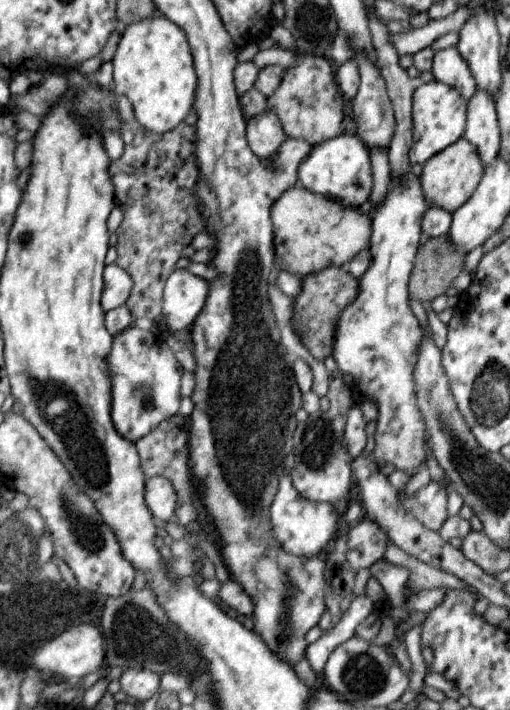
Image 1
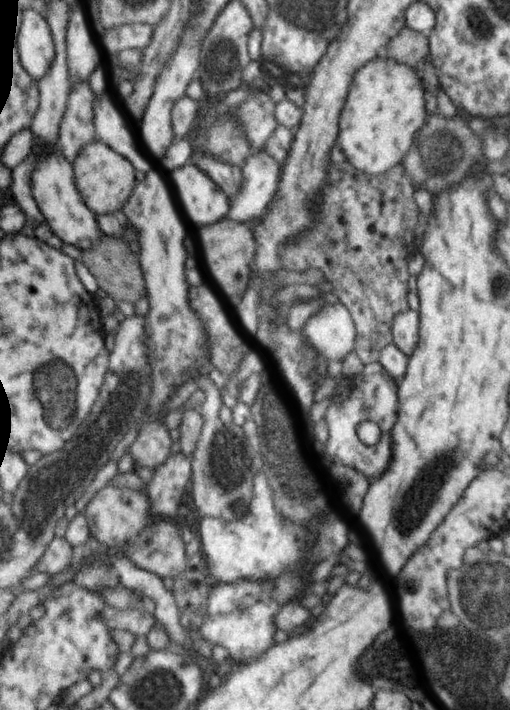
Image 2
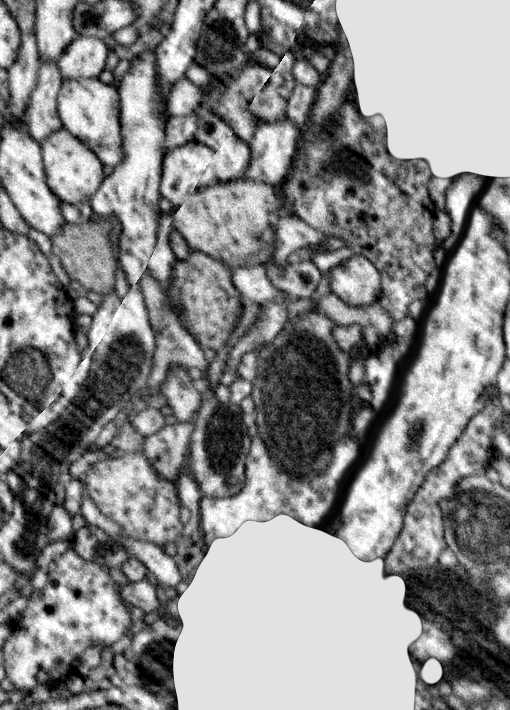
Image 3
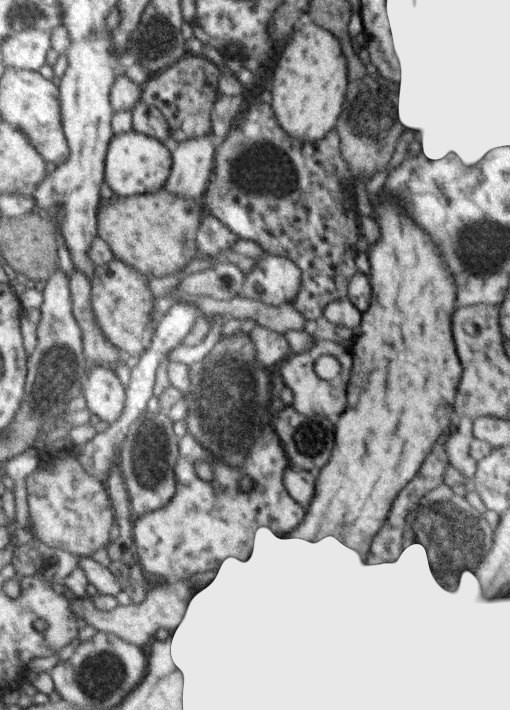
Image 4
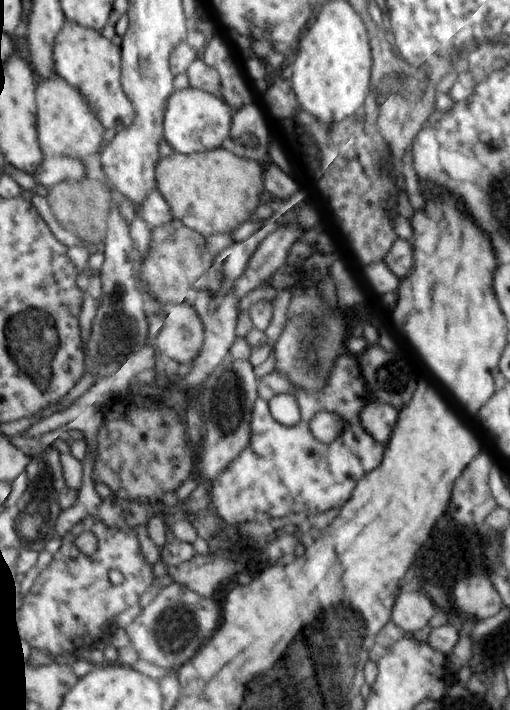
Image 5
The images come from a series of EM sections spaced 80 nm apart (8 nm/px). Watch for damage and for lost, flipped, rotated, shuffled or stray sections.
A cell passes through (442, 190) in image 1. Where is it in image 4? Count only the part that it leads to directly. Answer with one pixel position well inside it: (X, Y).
(14, 168)

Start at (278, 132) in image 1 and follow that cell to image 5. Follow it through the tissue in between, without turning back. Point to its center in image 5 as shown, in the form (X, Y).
(249, 139)

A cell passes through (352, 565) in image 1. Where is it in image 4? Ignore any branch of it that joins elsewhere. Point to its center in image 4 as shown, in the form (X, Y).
(69, 510)

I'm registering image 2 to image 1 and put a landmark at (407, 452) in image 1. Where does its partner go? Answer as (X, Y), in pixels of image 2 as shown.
(139, 461)

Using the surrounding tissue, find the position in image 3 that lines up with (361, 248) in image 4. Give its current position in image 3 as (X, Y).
(434, 245)

